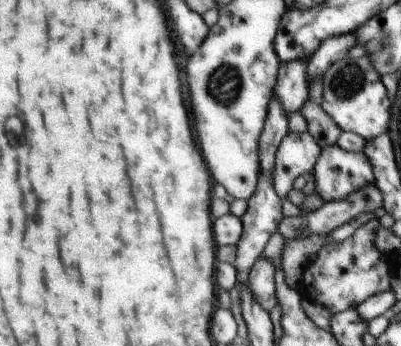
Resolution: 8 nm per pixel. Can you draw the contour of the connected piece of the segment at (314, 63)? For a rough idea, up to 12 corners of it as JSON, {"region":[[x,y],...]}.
{"region":[[353,32],[325,39],[308,59],[307,83],[356,44]]}

